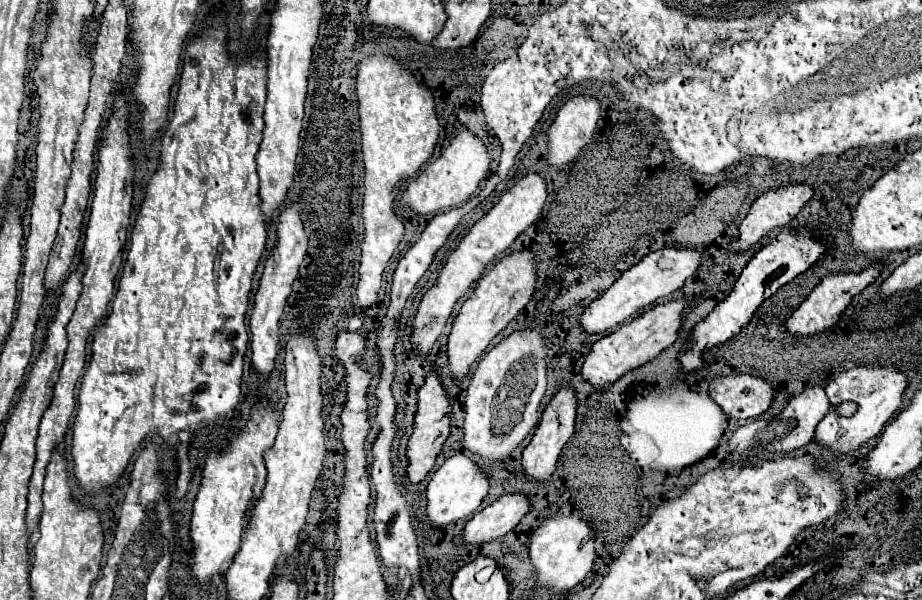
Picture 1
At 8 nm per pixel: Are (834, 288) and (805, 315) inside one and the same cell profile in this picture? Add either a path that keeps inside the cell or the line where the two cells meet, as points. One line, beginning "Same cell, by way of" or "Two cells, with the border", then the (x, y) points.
Same cell, by way of (826, 290)

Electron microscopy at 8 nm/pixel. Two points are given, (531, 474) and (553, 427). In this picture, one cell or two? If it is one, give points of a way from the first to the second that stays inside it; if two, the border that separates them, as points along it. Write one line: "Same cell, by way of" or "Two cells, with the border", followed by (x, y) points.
Same cell, by way of (548, 457)

